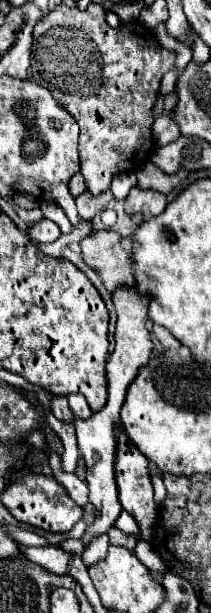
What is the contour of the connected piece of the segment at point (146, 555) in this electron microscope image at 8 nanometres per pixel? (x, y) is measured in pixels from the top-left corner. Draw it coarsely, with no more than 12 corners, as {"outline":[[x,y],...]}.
{"outline":[[138,540],[136,558],[148,568],[166,574],[164,562],[148,542]]}

